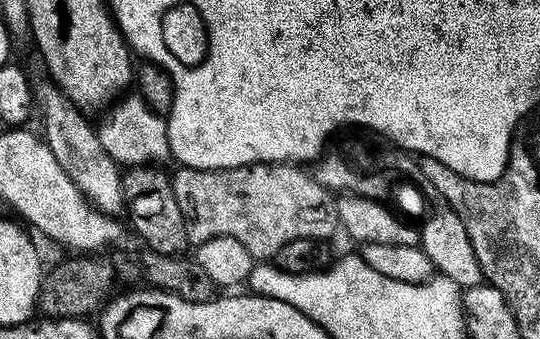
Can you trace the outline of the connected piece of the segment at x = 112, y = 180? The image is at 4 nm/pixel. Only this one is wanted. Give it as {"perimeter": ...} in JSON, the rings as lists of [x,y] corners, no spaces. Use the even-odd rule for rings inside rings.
{"perimeter":[[[42,77],[36,83],[36,107],[42,110],[41,134],[52,149],[52,157],[60,161],[60,169],[78,186],[80,193],[97,211],[104,215],[121,216],[124,211],[122,202],[122,174],[116,161],[108,157],[104,145],[100,145],[95,124],[86,121],[87,116],[79,111],[74,103],[64,97],[64,93],[49,78]]]}

